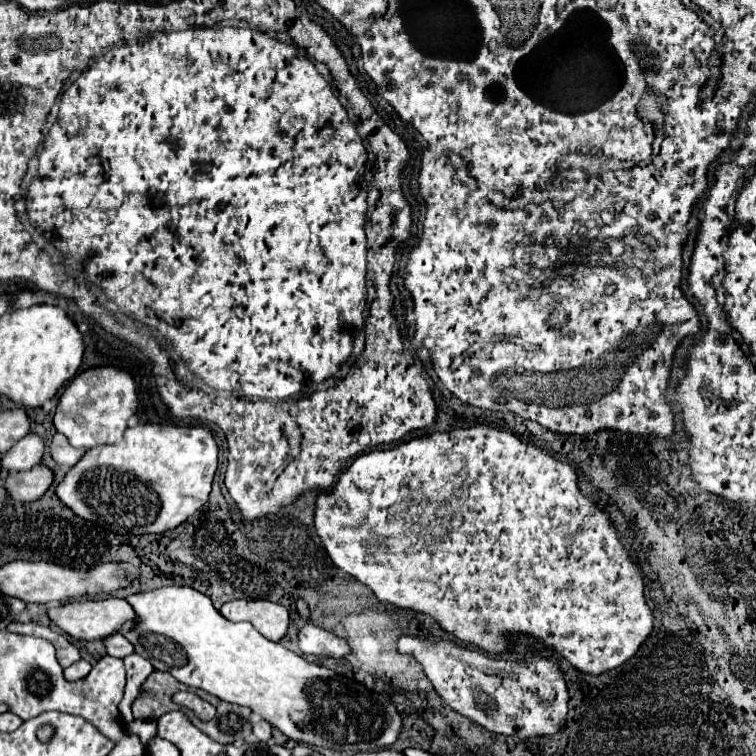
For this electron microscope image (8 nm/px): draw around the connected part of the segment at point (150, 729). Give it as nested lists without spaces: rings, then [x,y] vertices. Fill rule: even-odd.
[[[135,721],[135,723],[125,725],[125,729],[133,735],[139,735],[143,745],[147,747],[147,741],[157,733],[157,723],[155,721]]]

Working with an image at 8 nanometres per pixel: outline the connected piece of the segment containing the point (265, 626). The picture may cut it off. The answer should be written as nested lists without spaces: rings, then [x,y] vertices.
[[[267,599],[253,601],[229,601],[221,607],[221,613],[229,621],[249,621],[259,633],[271,641],[281,641],[289,629],[289,611],[283,605]]]

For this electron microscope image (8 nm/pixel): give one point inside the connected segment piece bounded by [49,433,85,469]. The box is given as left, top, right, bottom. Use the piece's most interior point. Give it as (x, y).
(65, 456)

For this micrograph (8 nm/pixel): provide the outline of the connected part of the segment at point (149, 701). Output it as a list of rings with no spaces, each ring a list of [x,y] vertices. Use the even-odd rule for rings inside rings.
[[[153,671],[153,673],[147,677],[147,681],[143,683],[143,693],[141,693],[141,695],[135,699],[135,703],[133,703],[133,715],[135,715],[135,719],[159,719],[161,715],[179,709],[179,707],[171,701],[171,695],[177,693],[177,691],[187,691],[187,689],[189,689],[187,685],[179,683],[179,681],[177,681],[175,677],[171,677],[169,673],[165,673],[165,671]]]

